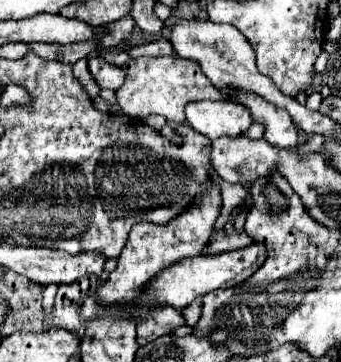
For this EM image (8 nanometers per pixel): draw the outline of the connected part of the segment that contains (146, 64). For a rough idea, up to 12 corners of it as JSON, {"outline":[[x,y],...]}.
{"outline":[[137,57],[123,65],[125,115],[185,121],[191,101],[223,101],[197,63]]}

